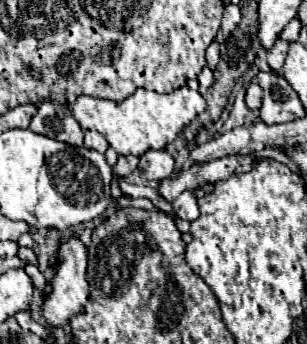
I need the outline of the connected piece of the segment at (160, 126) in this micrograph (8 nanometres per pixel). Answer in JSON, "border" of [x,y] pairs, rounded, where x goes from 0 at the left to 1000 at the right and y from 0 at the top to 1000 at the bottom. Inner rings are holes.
{"border":[[[593,250],[554,273],[515,273],[495,262],[450,256],[423,285],[404,297],[365,297],[300,279],[254,279],[235,302],[241,343],[274,378],[326,384],[352,419],[397,453],[463,453],[476,436],[528,436],[541,419],[567,413],[580,390],[671,320],[671,291],[651,279],[645,262],[619,262]]]}

